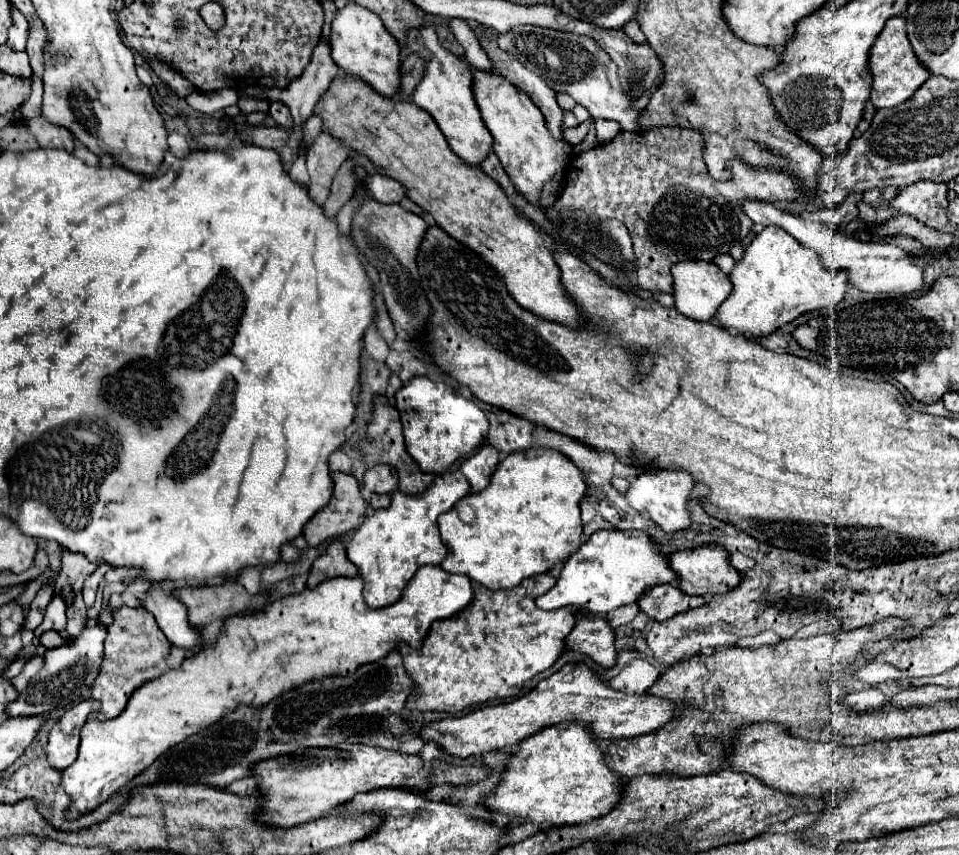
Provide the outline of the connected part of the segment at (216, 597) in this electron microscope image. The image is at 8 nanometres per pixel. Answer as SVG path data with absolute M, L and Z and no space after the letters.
M239 583L185 587L175 593L189 609L193 625L207 625L219 617L229 617L245 609L261 609L267 603L265 595L249 595Z

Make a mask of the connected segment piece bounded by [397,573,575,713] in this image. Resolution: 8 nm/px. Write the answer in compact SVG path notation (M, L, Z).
M549 573L529 577L521 581L521 585L509 591L491 591L481 583L473 583L475 599L473 603L457 613L457 617L449 617L445 621L437 621L431 625L423 647L413 649L405 641L397 645L403 665L411 681L415 683L415 695L409 697L409 711L445 711L457 713L469 705L483 703L487 699L511 699L521 693L521 689L537 675L549 669L565 651L565 637L573 627L573 609L557 609L557 611L541 611L535 605L535 597L547 593L549 587L555 585L555 577Z

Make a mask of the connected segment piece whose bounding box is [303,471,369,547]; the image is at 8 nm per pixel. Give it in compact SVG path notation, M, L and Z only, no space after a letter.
M333 473L333 497L323 511L319 511L303 529L309 547L319 547L323 541L349 533L359 527L359 519L367 511L367 501L361 495L359 483L353 475Z

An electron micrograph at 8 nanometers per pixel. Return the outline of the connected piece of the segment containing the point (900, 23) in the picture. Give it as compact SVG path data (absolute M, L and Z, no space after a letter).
M893 17L885 23L883 31L879 33L877 41L871 47L869 55L869 69L873 73L873 89L871 89L871 103L881 109L881 107L895 107L907 101L927 79L929 71L917 61L917 55L913 53L913 47L907 39L905 31L905 17Z

